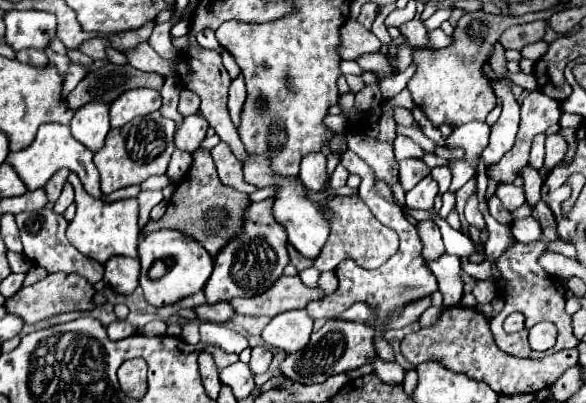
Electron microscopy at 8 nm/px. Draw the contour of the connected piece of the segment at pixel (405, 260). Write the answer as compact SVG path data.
M348 150L340 164L352 172L352 174L358 174L362 178L362 184L360 184L360 198L368 204L368 208L372 210L372 214L382 222L386 224L388 228L396 230L396 234L400 236L400 248L398 252L386 262L382 264L380 268L374 268L374 270L366 270L362 266L358 266L354 260L346 258L342 260L338 266L336 266L336 276L338 276L338 290L330 296L324 296L322 300L312 300L308 306L306 306L306 312L310 314L310 318L330 318L330 316L338 316L342 314L344 310L348 310L352 304L364 300L368 302L370 306L374 306L376 314L374 318L378 320L378 324L382 324L384 316L388 316L394 308L406 304L406 302L412 302L412 300L418 300L422 296L428 296L434 292L436 288L436 276L430 272L430 268L424 264L424 258L422 258L422 248L420 248L420 238L416 236L416 226L412 222L406 220L406 216L402 214L402 210L390 202L386 202L382 196L376 194L374 190L374 172L372 168L360 158L356 156L352 150Z

